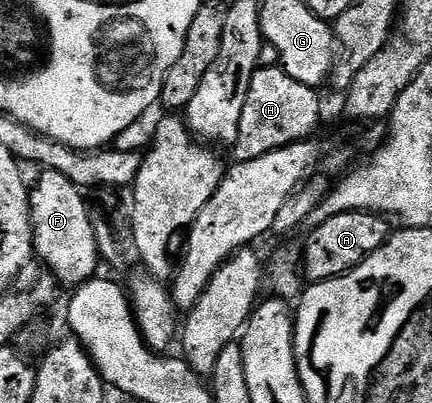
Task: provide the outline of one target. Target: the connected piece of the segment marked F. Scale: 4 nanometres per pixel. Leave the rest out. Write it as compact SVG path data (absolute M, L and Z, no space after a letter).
M42 171L37 185L29 188L29 213L33 219L33 247L38 261L45 260L48 271L60 285L76 289L98 275L97 264L102 263L101 254L97 249L95 229L90 216L91 208L85 205L86 193L78 188L75 182L60 172Z

